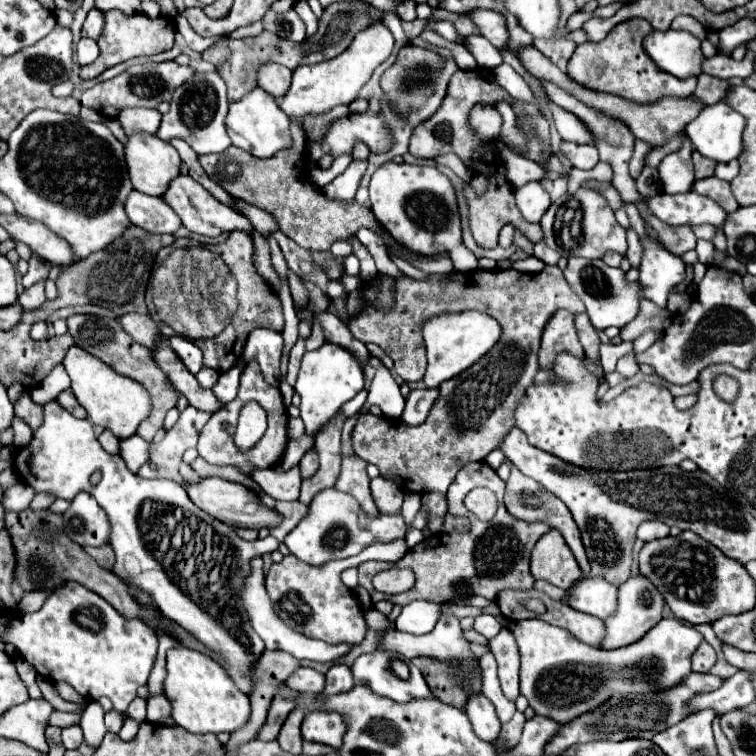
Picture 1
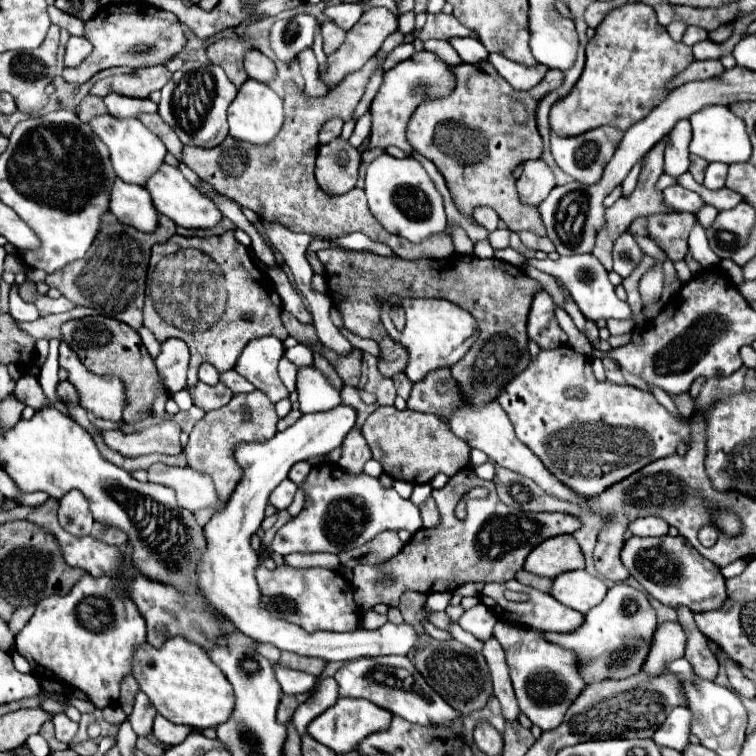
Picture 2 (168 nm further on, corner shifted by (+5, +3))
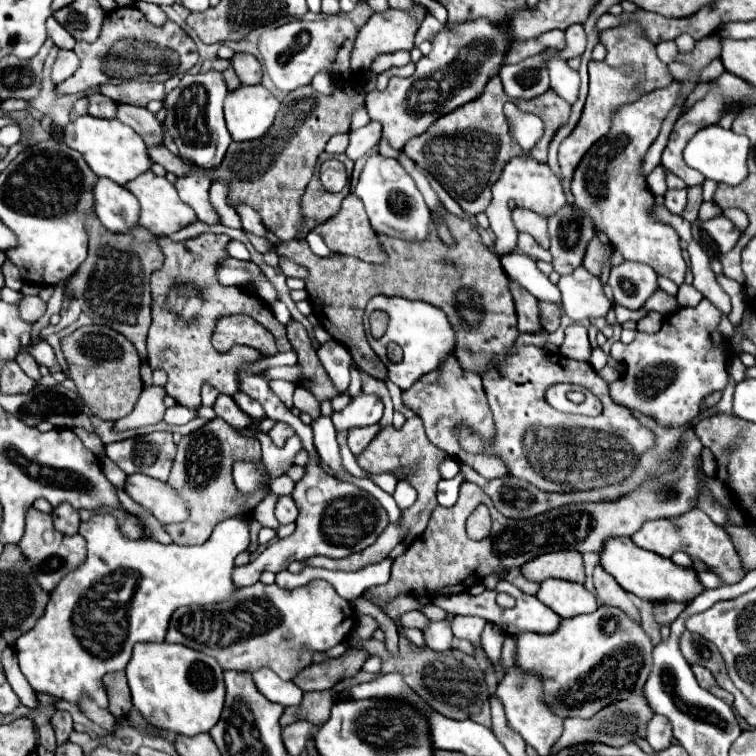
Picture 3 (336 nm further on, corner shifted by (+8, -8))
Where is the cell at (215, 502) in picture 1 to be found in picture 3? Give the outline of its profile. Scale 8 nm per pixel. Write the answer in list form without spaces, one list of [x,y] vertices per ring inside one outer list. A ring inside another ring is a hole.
[[[132,473],[126,477],[124,491],[144,509],[148,509],[162,525],[180,523],[188,517],[188,507],[182,497],[164,481],[152,479],[144,473]]]

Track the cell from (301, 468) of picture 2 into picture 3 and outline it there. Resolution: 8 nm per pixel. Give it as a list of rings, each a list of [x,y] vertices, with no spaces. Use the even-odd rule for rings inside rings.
[[[280,475],[280,479],[272,479],[272,493],[276,495],[292,495],[294,481],[288,475]]]

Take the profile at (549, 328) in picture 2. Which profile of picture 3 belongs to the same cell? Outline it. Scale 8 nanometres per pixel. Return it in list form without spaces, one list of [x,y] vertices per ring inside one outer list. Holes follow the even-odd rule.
[[[508,279],[508,289],[512,293],[516,315],[518,315],[518,329],[520,333],[536,333],[540,331],[540,319],[538,319],[538,299],[530,295],[524,287],[520,287],[516,281]]]

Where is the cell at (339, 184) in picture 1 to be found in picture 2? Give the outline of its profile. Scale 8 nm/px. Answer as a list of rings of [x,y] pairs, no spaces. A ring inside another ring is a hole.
[[[419,52],[419,54],[411,56],[409,60],[403,60],[397,66],[393,66],[391,70],[387,70],[383,76],[383,84],[369,108],[369,112],[373,116],[369,148],[397,146],[397,148],[405,150],[407,154],[411,154],[413,148],[405,140],[405,128],[407,128],[411,114],[423,100],[427,100],[431,96],[445,96],[447,92],[451,92],[451,86],[453,86],[451,78],[453,78],[453,74],[451,74],[449,64],[445,64],[431,52]]]

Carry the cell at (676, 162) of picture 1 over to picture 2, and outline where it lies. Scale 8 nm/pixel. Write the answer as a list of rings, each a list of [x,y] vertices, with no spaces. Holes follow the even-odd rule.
[[[679,120],[669,132],[669,144],[665,154],[665,174],[677,178],[689,168],[689,142],[691,142],[691,124],[689,120]]]

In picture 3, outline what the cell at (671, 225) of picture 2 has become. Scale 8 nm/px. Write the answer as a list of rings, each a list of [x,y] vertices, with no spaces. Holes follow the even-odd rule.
[[[674,81],[672,85],[650,91],[638,101],[614,111],[608,135],[596,141],[580,161],[572,179],[572,193],[576,207],[592,219],[596,233],[604,233],[610,239],[614,251],[618,251],[626,261],[646,263],[656,271],[656,275],[668,277],[676,285],[682,285],[686,263],[682,259],[680,237],[670,225],[664,225],[652,217],[650,209],[655,197],[642,175],[644,155],[658,137],[664,117],[674,107],[678,89],[680,83]]]

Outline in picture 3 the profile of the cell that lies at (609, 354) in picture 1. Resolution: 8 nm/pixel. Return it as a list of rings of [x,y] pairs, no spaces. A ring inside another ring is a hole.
[[[510,253],[500,257],[502,267],[506,267],[506,273],[520,283],[522,287],[526,287],[538,301],[552,301],[560,305],[560,291],[554,283],[548,281],[548,277],[536,267],[536,263],[522,255],[522,253]]]

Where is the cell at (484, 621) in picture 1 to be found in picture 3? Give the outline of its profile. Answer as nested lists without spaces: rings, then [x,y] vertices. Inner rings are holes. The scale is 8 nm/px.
[[[466,615],[452,617],[452,633],[460,639],[468,639],[470,643],[480,643],[480,633],[484,625],[486,621],[480,617],[466,617]]]

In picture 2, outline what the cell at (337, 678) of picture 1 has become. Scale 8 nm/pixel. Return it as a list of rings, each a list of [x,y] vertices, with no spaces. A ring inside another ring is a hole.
[[[323,678],[323,680],[317,684],[317,688],[313,690],[313,694],[311,694],[303,704],[299,704],[299,708],[295,710],[293,724],[295,724],[297,732],[303,736],[307,724],[309,724],[315,716],[319,716],[323,710],[327,710],[329,706],[333,706],[335,700],[339,700],[339,692],[337,692],[335,680],[333,680],[333,678]]]

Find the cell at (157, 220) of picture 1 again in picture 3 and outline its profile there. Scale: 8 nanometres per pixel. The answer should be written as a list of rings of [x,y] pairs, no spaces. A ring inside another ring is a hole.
[[[100,177],[96,179],[92,193],[94,211],[106,229],[120,233],[138,225],[140,205],[126,187],[114,183],[112,179]]]

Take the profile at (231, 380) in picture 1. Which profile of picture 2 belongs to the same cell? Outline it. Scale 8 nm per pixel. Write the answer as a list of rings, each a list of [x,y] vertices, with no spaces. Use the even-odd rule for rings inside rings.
[[[227,370],[227,372],[223,372],[221,374],[221,382],[231,390],[231,392],[251,392],[251,390],[255,390],[255,386],[253,384],[249,384],[243,376],[239,376],[235,370]]]

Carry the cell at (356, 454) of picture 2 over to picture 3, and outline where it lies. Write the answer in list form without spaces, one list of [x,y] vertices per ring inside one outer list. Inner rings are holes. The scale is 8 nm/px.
[[[370,425],[370,427],[354,427],[348,431],[348,445],[354,455],[360,455],[368,443],[382,431],[382,425]]]

